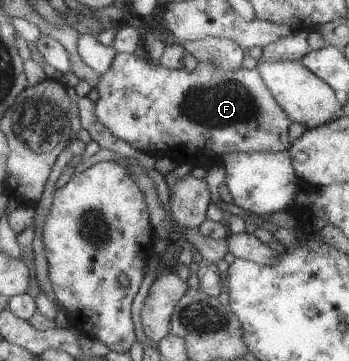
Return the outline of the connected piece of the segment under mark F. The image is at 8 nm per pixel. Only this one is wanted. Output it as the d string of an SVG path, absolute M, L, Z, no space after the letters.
M116 52L111 66L108 71L103 74L101 82L96 87L99 98L96 102L96 115L98 119L112 132L114 137L125 141L134 149L140 150L142 153L152 155L154 157L168 157L171 161L175 161L178 164L188 163L192 167L200 166L210 168L218 164L222 157L230 152L279 152L288 149L289 139L287 131L289 125L292 123L291 119L282 111L282 108L271 97L268 88L263 84L262 78L256 68L251 70L242 69L242 67L229 71L224 71L218 66L211 64L210 62L200 62L193 72L184 70L173 70L163 68L154 63L151 60L141 60L134 57L134 54L125 54L122 52Z

